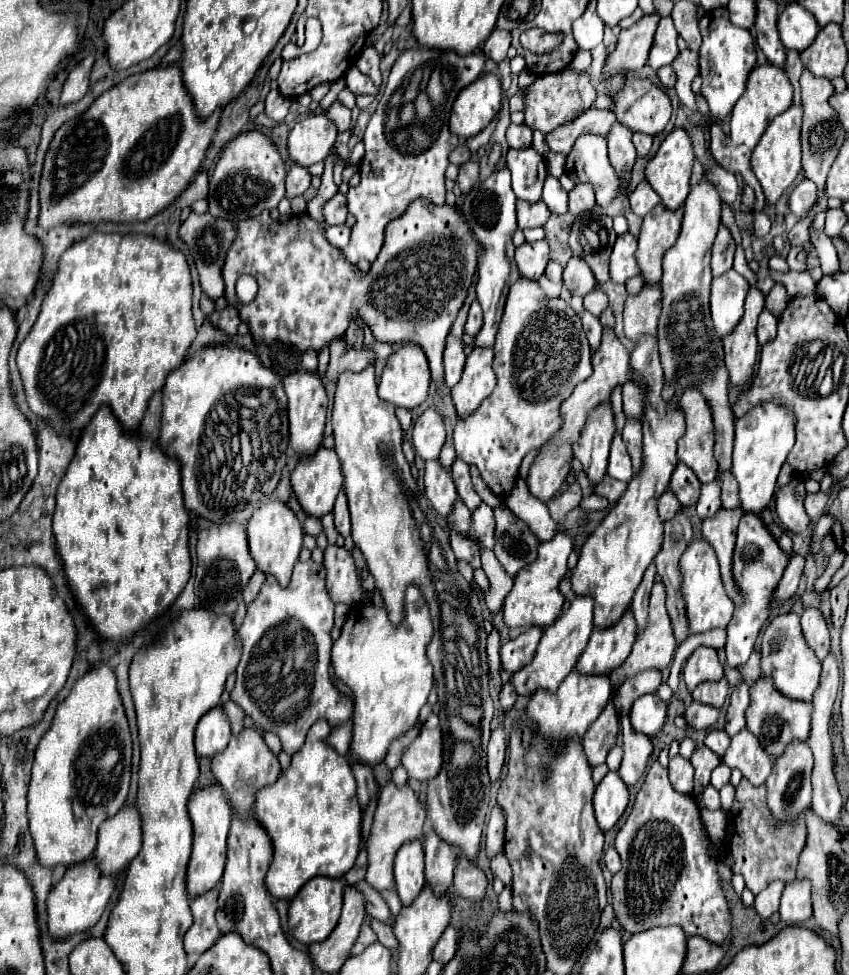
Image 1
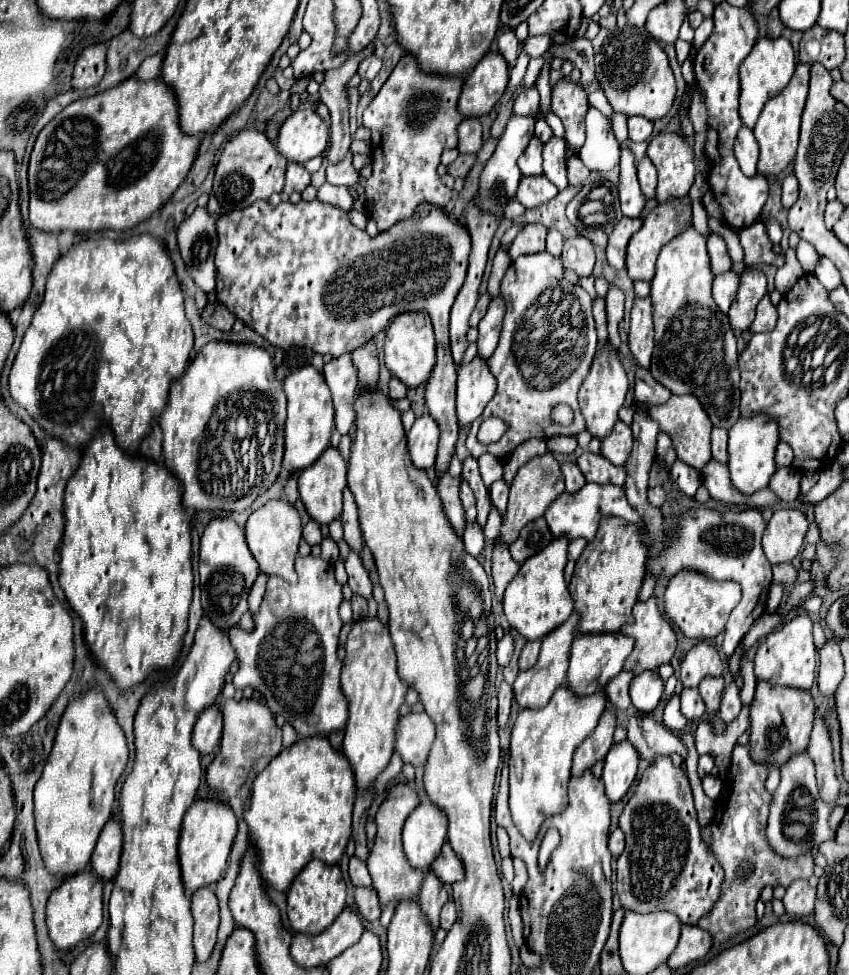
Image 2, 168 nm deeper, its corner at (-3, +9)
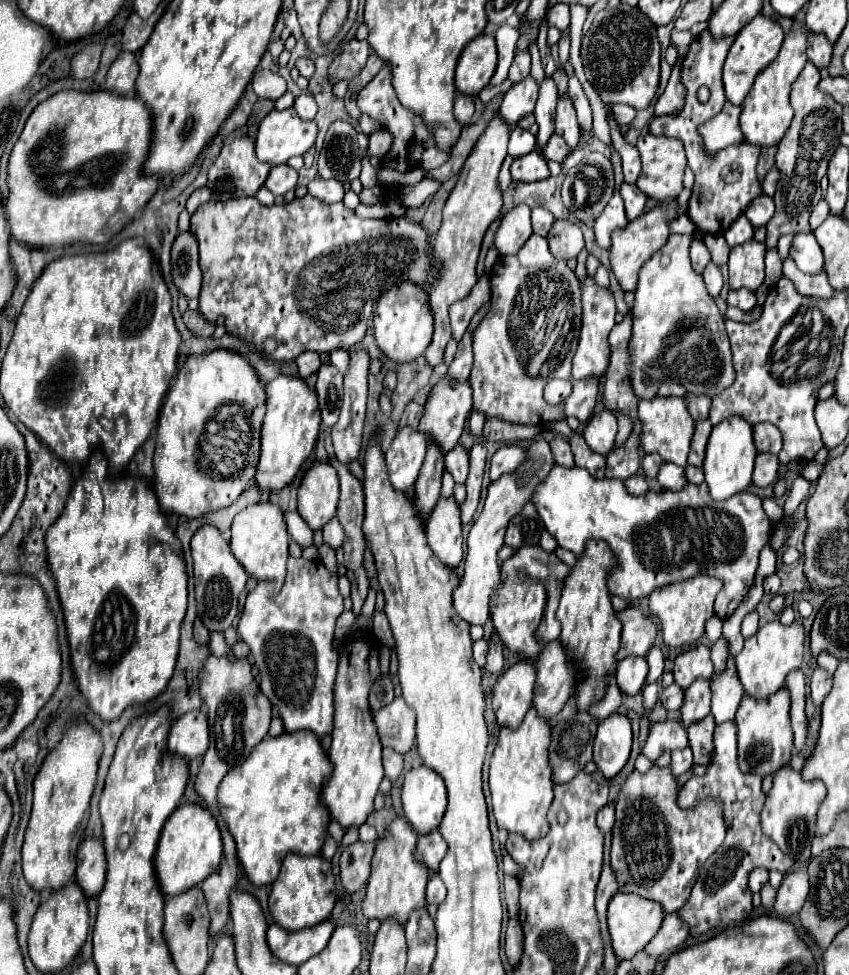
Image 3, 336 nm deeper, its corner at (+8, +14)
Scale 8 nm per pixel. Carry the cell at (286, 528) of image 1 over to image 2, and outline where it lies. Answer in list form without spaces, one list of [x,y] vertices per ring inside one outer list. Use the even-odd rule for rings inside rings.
[[[273,499],[253,511],[245,525],[245,537],[249,551],[259,563],[259,571],[265,575],[283,577],[289,583],[297,583],[297,573],[293,569],[293,561],[301,541],[301,521],[297,509],[287,499]]]

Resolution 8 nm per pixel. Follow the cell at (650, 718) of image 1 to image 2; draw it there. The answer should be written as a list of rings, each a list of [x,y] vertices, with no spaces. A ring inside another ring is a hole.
[[[643,671],[633,677],[631,683],[631,701],[637,711],[649,713],[657,707],[663,693],[663,681],[657,671]]]

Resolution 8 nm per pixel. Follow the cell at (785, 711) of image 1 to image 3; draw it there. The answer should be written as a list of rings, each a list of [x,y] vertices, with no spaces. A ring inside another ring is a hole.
[[[780,688],[768,698],[744,696],[736,712],[738,726],[738,762],[742,772],[752,774],[774,774],[790,762],[792,756],[792,730],[790,730],[790,694],[786,688]]]

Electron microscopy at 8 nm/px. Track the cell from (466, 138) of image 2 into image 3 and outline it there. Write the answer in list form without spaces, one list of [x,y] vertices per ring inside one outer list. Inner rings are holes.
[[[458,94],[456,102],[454,102],[454,118],[458,118],[458,120],[460,120],[462,128],[466,128],[466,126],[470,124],[472,114],[474,114],[474,104],[472,104],[472,98]]]

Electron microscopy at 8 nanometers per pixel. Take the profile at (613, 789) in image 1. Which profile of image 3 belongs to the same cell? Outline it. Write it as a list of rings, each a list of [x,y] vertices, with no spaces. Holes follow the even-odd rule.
[[[614,714],[600,722],[594,738],[594,764],[606,780],[614,778],[628,762],[632,746],[632,728],[626,716]]]

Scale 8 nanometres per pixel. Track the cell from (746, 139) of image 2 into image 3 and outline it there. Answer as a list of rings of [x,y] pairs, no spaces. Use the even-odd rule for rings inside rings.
[[[726,102],[724,110],[710,118],[704,126],[700,126],[700,134],[704,138],[704,146],[708,152],[718,152],[728,146],[742,144],[742,130],[740,130],[740,108]]]

